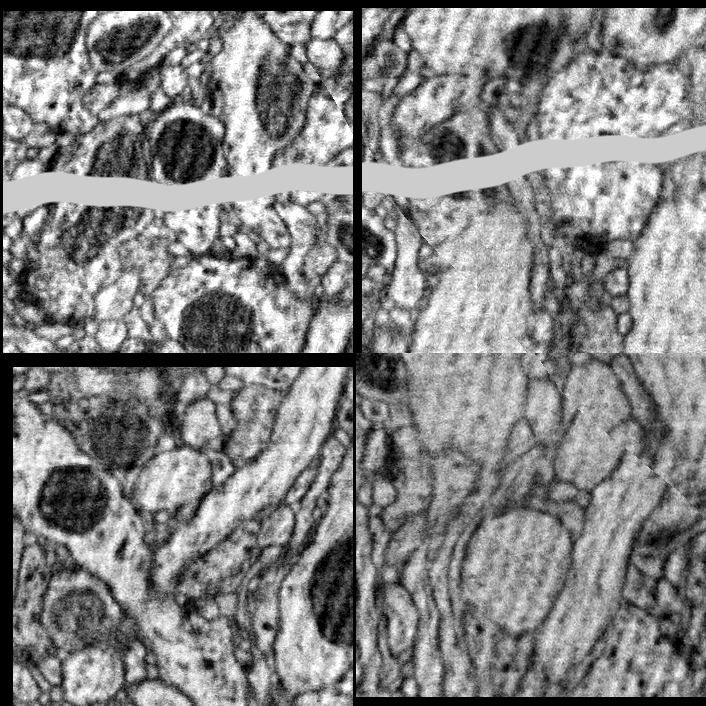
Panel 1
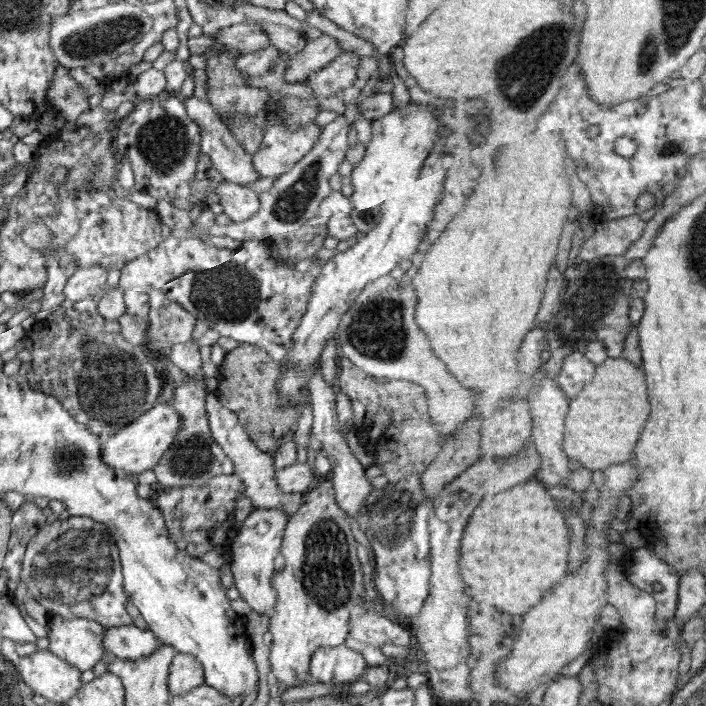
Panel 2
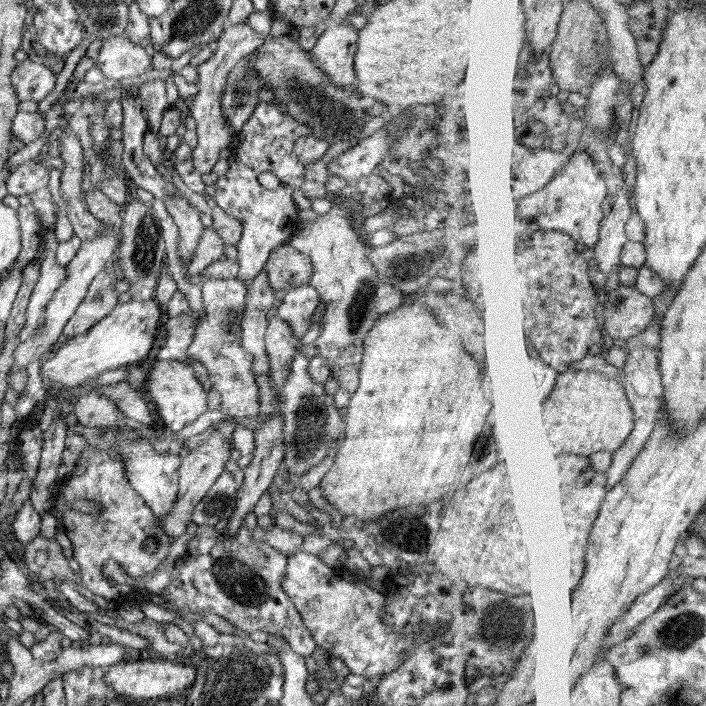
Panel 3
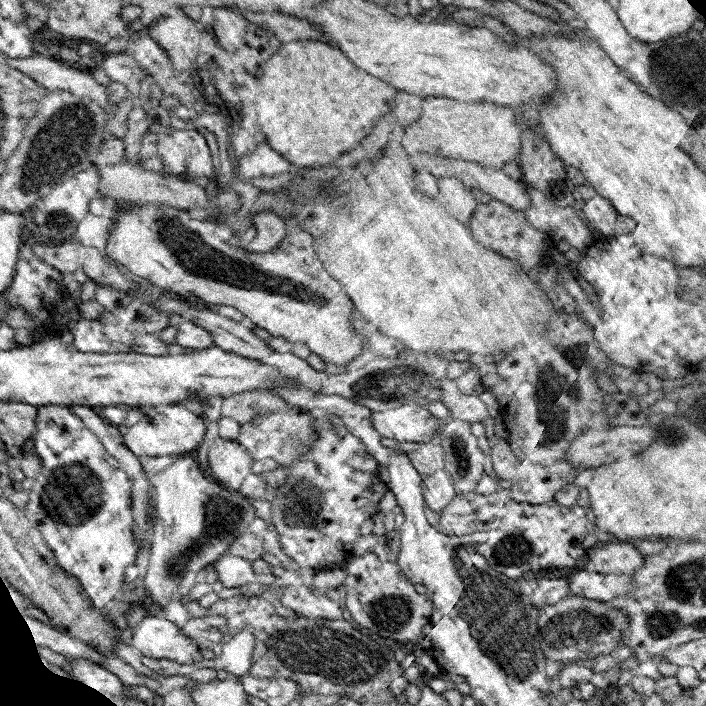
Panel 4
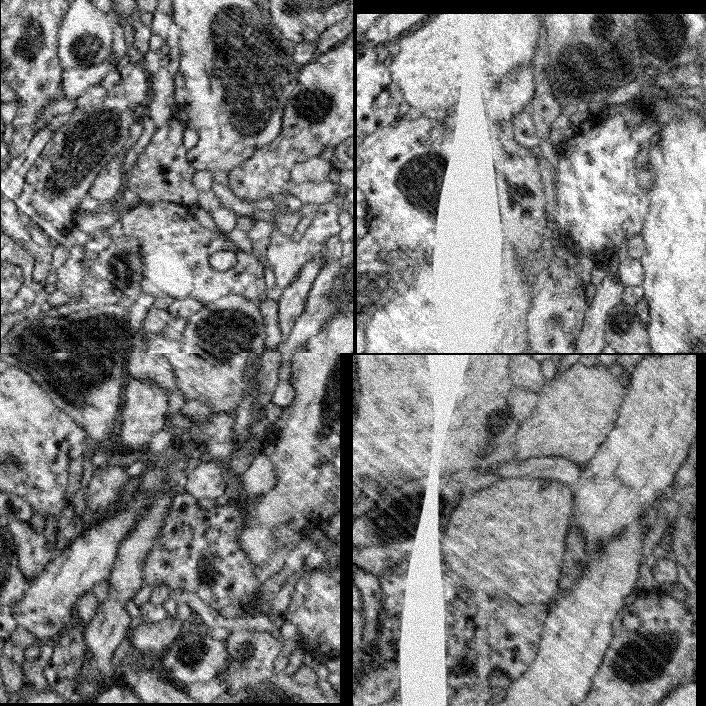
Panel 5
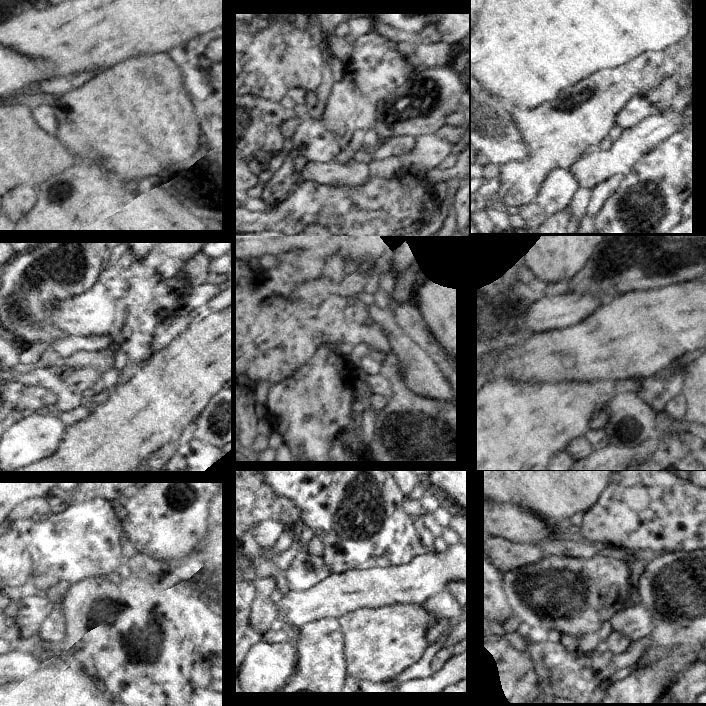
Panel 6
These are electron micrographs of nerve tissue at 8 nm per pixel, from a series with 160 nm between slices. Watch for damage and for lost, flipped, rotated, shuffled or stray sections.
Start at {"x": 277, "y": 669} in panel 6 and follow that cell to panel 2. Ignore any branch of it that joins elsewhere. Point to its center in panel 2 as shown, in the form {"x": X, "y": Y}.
{"x": 138, "y": 447}

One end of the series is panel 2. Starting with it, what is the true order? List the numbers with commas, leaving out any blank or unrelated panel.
2, 1, 4, 5, 6, 3

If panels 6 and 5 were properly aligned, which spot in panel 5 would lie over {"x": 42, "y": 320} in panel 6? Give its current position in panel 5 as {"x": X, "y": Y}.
{"x": 68, "y": 346}

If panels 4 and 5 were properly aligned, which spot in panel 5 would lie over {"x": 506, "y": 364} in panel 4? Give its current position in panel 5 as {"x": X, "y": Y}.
{"x": 408, "y": 243}

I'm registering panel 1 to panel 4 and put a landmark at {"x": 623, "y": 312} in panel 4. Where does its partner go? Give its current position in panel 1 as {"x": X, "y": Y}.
{"x": 579, "y": 193}

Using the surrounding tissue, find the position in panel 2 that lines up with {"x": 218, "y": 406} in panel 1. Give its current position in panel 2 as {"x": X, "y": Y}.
{"x": 210, "y": 362}

